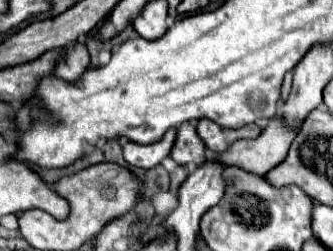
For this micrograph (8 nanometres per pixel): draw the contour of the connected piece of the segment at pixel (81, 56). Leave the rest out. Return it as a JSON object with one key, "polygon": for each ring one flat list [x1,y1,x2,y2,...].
{"polygon":[[73,43,73,51,69,51,69,55,61,59,61,63,57,63,57,71,53,73,65,81,75,81,87,71,87,67,89,67,89,53,85,45]]}

